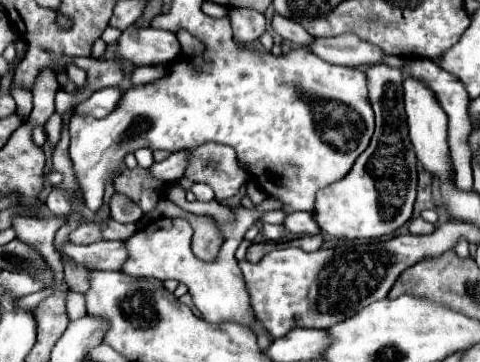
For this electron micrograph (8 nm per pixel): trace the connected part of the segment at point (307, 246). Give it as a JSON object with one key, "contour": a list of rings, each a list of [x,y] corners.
{"contour":[[[315,234],[315,236],[301,236],[301,238],[295,238],[295,240],[289,240],[287,246],[297,246],[305,252],[315,252],[323,246],[323,242],[325,242],[325,238],[321,234]]]}

